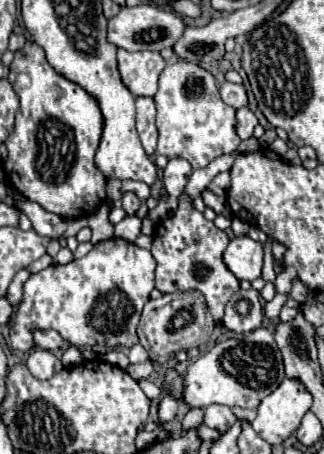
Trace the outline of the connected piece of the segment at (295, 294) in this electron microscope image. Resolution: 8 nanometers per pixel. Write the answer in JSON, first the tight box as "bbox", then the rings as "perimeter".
{"bbox":[290,280,308,304],"perimeter":[[[294,280],[294,286],[292,286],[290,294],[292,294],[292,298],[294,298],[296,302],[300,302],[300,304],[304,304],[304,302],[308,300],[308,288],[306,288],[300,280]]]}

